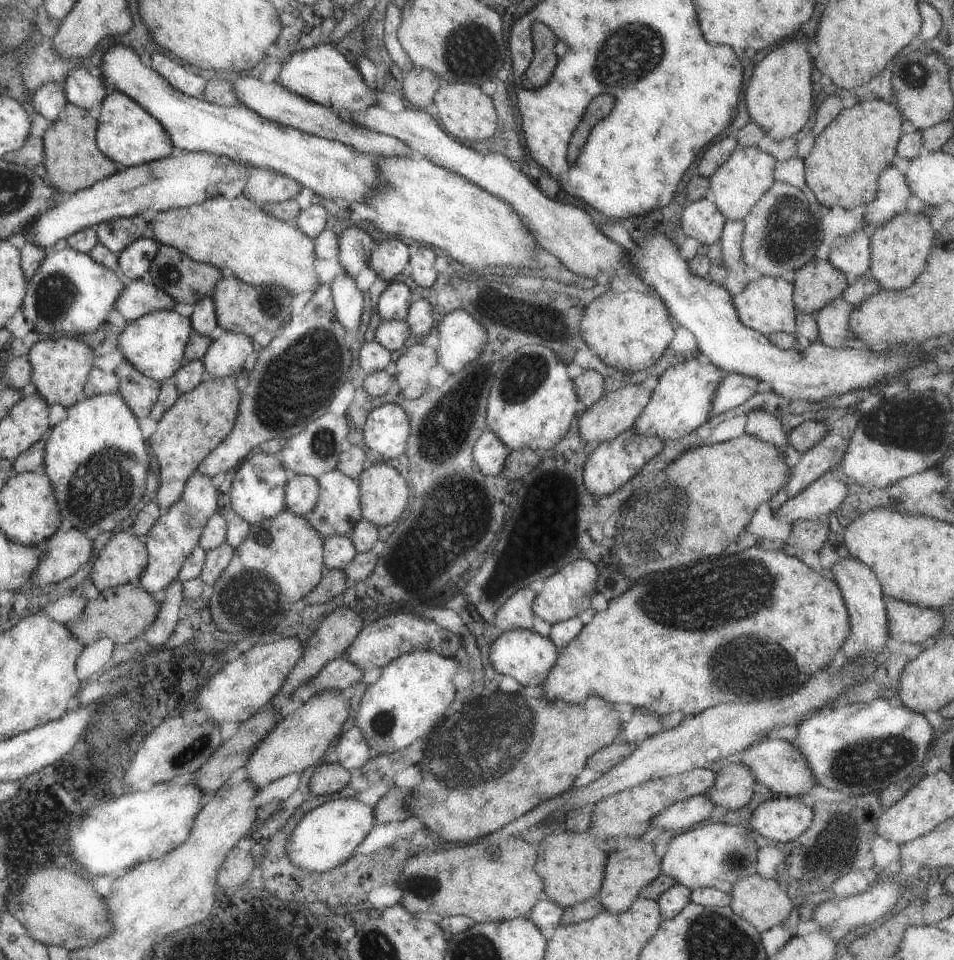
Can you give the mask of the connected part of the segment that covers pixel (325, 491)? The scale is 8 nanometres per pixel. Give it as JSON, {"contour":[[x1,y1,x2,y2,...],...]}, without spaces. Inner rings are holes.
{"contour":[[335,468,324,472,316,478,317,488,319,488,317,502,311,512,302,516,309,522,311,528,316,530,320,536,327,539,335,535,345,535,349,532,357,521,361,519,361,506,359,504,359,491,356,479,347,478]]}

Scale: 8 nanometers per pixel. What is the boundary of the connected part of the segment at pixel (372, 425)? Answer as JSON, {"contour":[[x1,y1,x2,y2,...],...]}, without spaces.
{"contour":[[383,403,373,408,367,414,361,429,363,444,367,448,375,450,379,456,384,458,385,462,404,453,405,442,409,436,409,423,405,411,399,404]]}

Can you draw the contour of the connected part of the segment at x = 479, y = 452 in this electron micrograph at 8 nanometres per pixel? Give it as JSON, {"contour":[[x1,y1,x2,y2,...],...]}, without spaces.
{"contour":[[483,431,474,442,472,461,481,474,496,475,503,468,505,458,511,451,491,431]]}

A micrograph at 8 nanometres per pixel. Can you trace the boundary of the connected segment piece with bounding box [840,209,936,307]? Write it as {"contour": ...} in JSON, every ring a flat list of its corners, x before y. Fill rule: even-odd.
{"contour":[[909,210,893,215,882,225,869,231,869,266,863,274,848,284,840,294,852,307,859,306,865,298,875,294,881,287,898,291,909,286,919,276,925,266,927,255,931,250,933,227,923,213,914,214]]}

